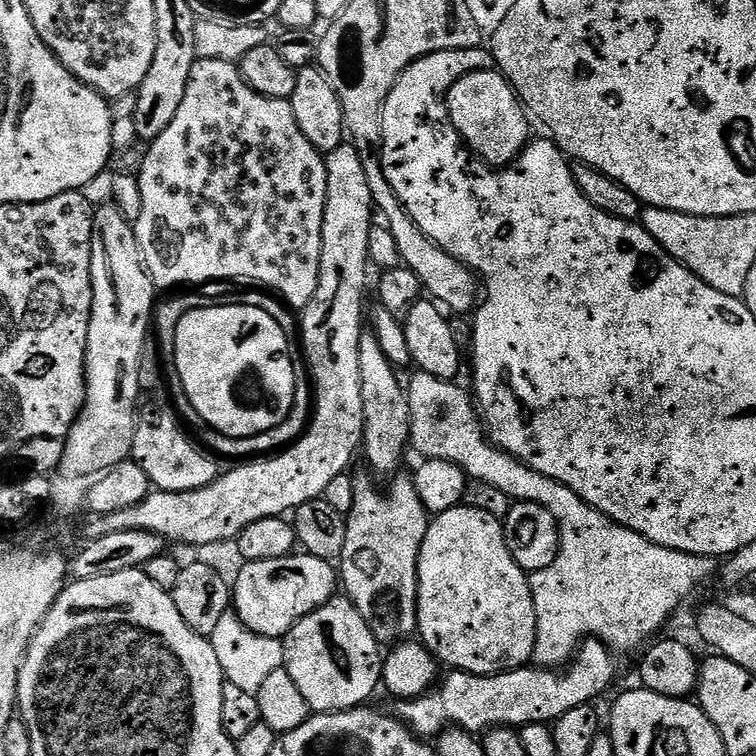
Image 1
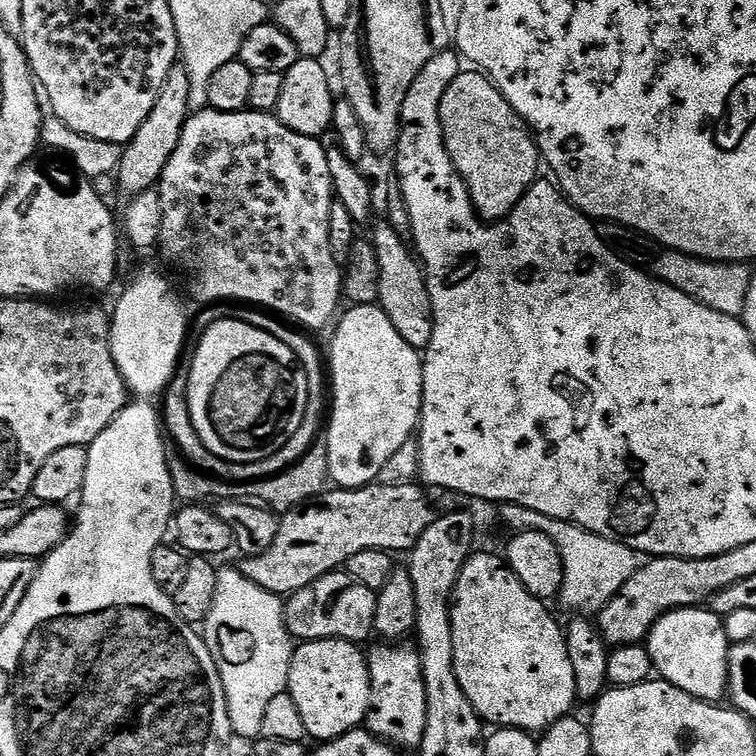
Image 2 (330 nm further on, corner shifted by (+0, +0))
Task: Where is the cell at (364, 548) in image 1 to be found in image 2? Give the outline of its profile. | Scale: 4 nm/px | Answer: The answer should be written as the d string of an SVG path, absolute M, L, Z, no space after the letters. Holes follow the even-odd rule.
M408 642L376 643L380 644L374 645L366 652L372 699L366 717L367 731L397 750L419 749L426 734L426 714L428 713L420 649L411 643L408 645Z

